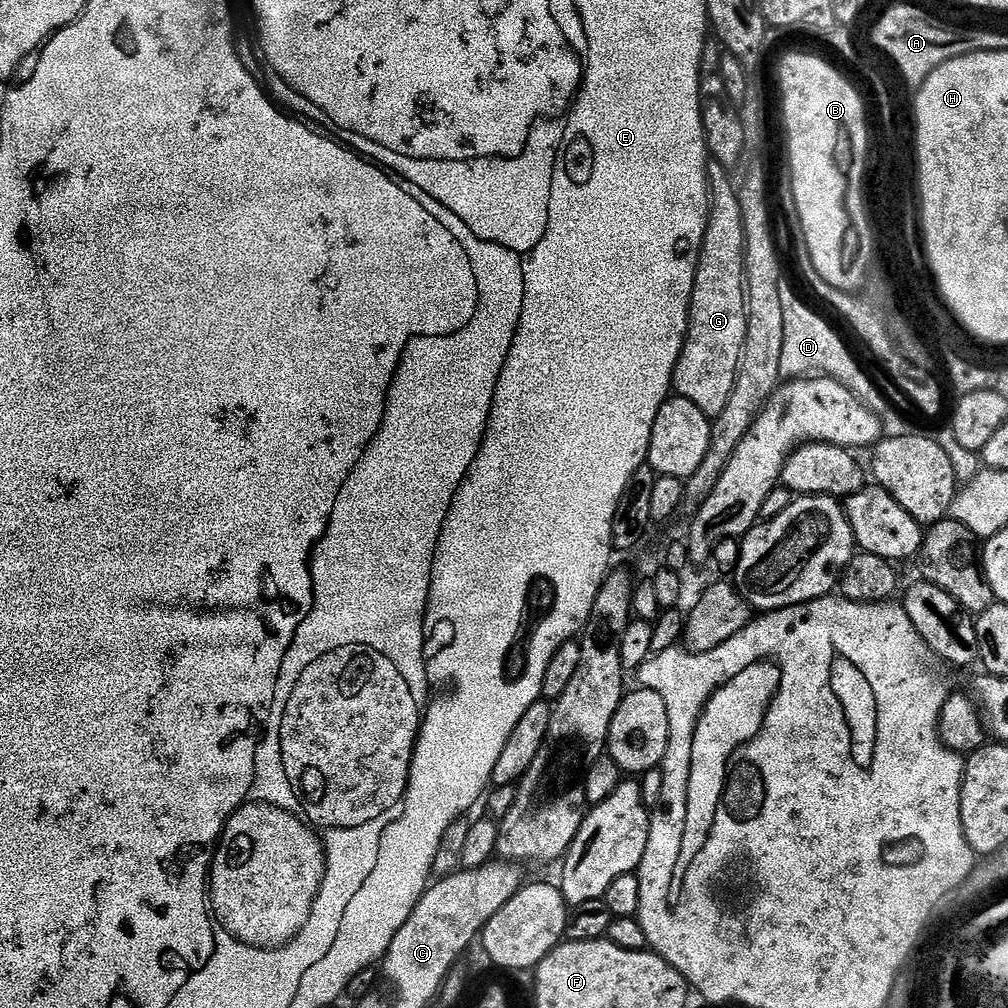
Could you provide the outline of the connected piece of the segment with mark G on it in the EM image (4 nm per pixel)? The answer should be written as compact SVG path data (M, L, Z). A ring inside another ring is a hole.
M709 159L708 187L710 189L710 207L708 225L700 251L700 261L696 267L696 281L692 291L692 306L688 309L688 336L684 340L684 349L676 363L672 375L672 387L675 395L686 398L710 418L715 418L726 410L730 394L736 385L736 376L740 372L740 357L744 354L746 326L748 325L748 305L746 303L746 277L744 275L744 227L742 226L742 206L737 185L732 185L729 169Z

